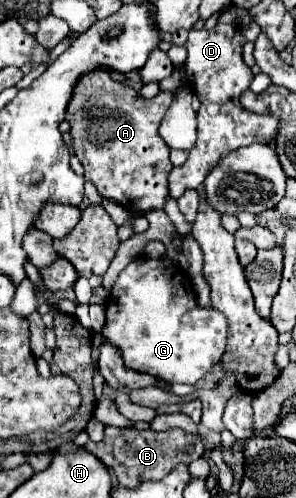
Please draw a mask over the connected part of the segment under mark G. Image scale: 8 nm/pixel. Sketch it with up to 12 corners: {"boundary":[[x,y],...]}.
{"boundary":[[167,258],[119,274],[101,330],[127,368],[195,384],[227,320]]}

